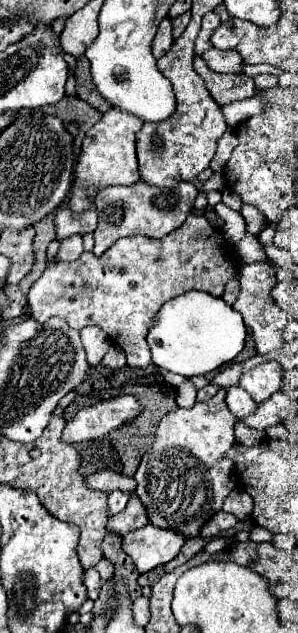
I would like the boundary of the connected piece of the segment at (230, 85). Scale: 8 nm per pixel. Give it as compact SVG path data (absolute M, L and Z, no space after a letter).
M198 54L194 56L194 70L204 80L208 92L220 106L236 102L236 100L252 98L256 92L254 80L250 76L246 76L246 74L218 74L218 72L210 70L206 66L206 62L202 60L202 56L198 56Z

